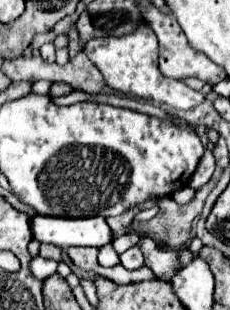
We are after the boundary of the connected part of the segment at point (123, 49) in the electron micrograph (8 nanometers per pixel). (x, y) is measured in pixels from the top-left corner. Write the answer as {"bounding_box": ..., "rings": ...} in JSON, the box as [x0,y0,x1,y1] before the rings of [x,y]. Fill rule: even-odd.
{"bounding_box":[83,23,205,109],"rings":[[[143,23],[141,27],[137,25],[137,29],[131,35],[91,39],[87,41],[83,53],[101,71],[105,83],[119,93],[135,95],[141,99],[151,99],[151,101],[167,105],[169,109],[191,109],[205,101],[205,97],[200,92],[189,89],[185,83],[161,75],[159,65],[157,65],[159,43],[153,29],[147,23]]]}

